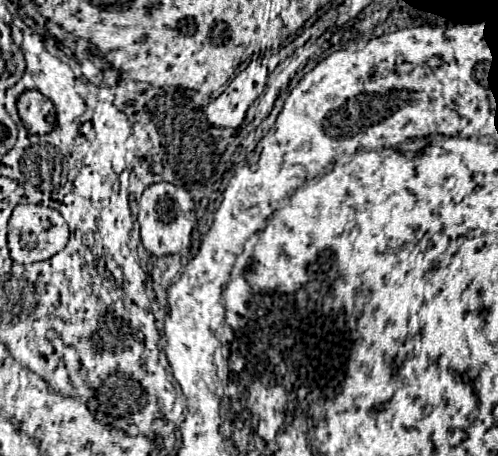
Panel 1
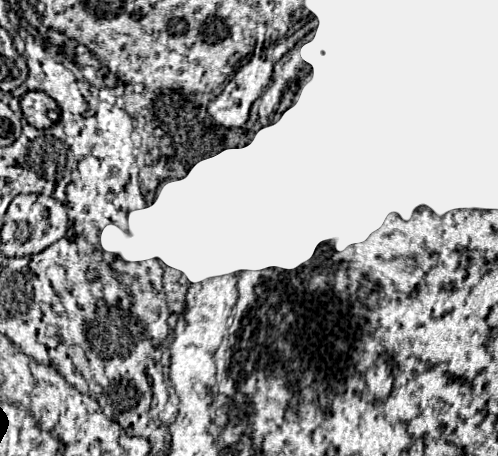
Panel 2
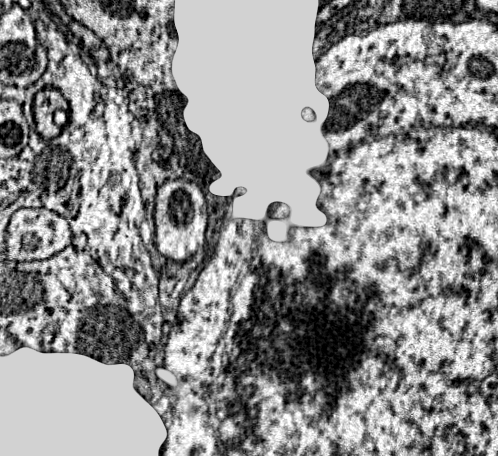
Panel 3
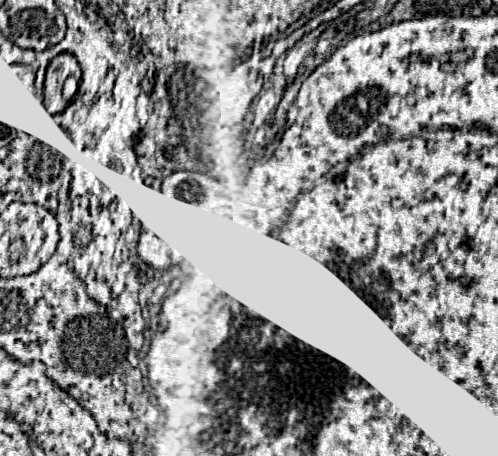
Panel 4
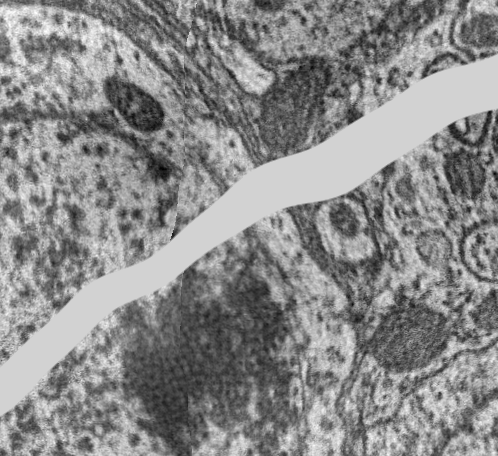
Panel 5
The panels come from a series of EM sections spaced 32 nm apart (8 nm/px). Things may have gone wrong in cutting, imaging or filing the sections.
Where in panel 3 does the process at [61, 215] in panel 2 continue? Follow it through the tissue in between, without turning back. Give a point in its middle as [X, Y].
[35, 234]

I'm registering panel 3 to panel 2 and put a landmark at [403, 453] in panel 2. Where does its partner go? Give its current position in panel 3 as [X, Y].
[408, 449]

